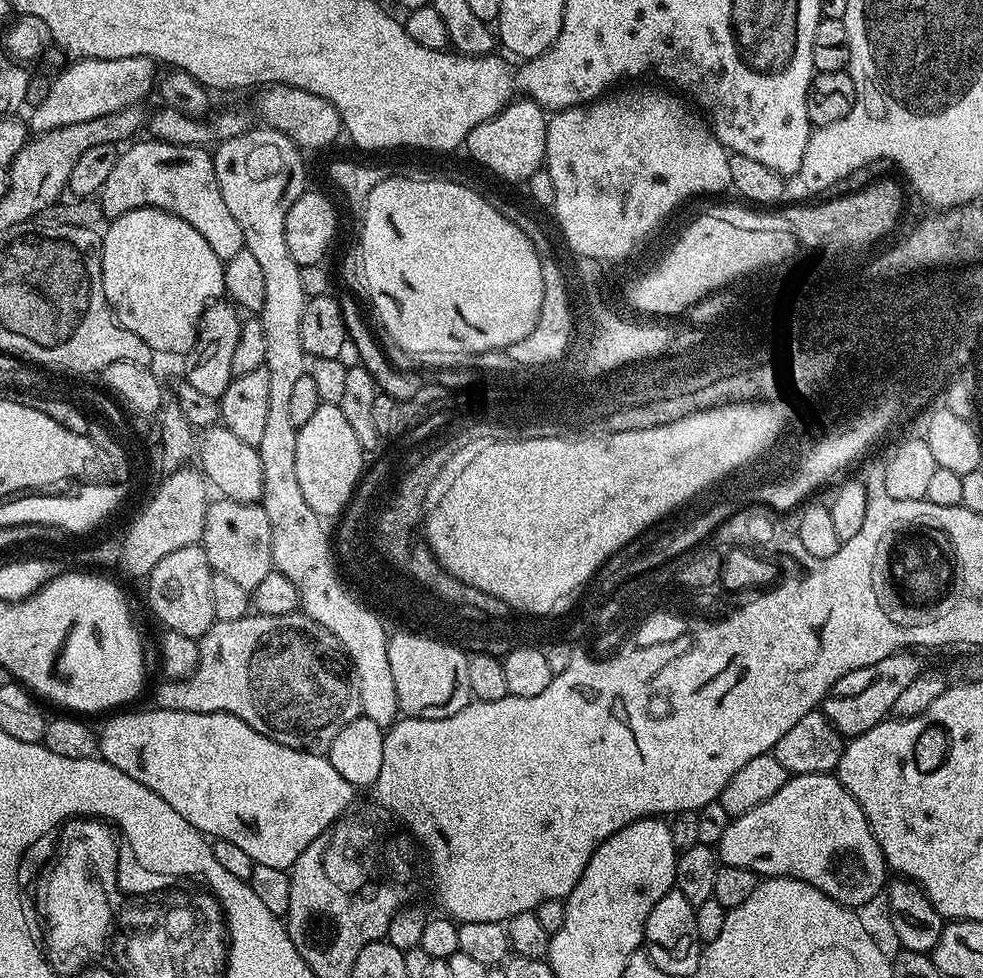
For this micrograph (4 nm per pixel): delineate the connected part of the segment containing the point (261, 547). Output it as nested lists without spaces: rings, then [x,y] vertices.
[[[225,498],[211,501],[201,543],[212,570],[233,579],[238,586],[249,592],[255,591],[266,574],[273,569],[270,518],[259,503],[240,503]]]

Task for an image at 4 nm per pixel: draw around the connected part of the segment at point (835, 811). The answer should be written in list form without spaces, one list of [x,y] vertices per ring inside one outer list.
[[[827,772],[822,774],[802,774],[801,776],[789,775],[786,786],[782,786],[782,790],[778,790],[778,794],[774,794],[774,798],[766,798],[766,802],[762,802],[762,806],[754,806],[754,810],[746,810],[746,814],[729,819],[726,826],[726,834],[722,834],[718,845],[718,860],[721,865],[729,864],[730,866],[745,867],[746,870],[757,873],[764,878],[769,876],[792,876],[796,880],[801,880],[818,890],[822,890],[822,894],[834,898],[834,902],[857,910],[863,909],[863,904],[870,903],[879,892],[881,895],[886,888],[884,855],[870,830],[868,819],[862,810],[862,806],[858,806],[858,802],[849,794],[846,786],[842,786],[839,776]]]

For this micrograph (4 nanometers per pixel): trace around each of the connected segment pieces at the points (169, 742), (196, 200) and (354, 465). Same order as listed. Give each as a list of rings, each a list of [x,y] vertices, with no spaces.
[[[153,707],[152,712],[128,711],[132,710],[109,715],[104,729],[99,729],[98,752],[102,759],[110,762],[110,766],[118,766],[122,774],[130,774],[134,782],[142,782],[142,786],[154,790],[158,798],[170,802],[190,826],[205,836],[234,842],[234,846],[246,850],[253,864],[291,869],[302,850],[310,842],[319,841],[352,804],[352,784],[334,770],[327,755],[315,756],[301,748],[282,746],[230,714],[179,712],[158,707]]]
[[[147,139],[129,143],[117,155],[114,170],[110,170],[110,178],[106,178],[98,193],[105,217],[115,218],[139,208],[157,208],[182,218],[182,222],[190,222],[190,226],[210,242],[210,250],[214,250],[220,260],[234,258],[238,250],[245,248],[244,239],[234,214],[226,207],[222,190],[218,190],[213,153],[195,144]]]
[[[320,403],[318,410],[296,433],[298,438],[298,486],[302,486],[302,494],[310,510],[321,518],[339,517],[351,502],[361,477],[366,471],[366,453],[354,435],[350,422],[346,422],[346,414],[342,414],[339,404]]]

